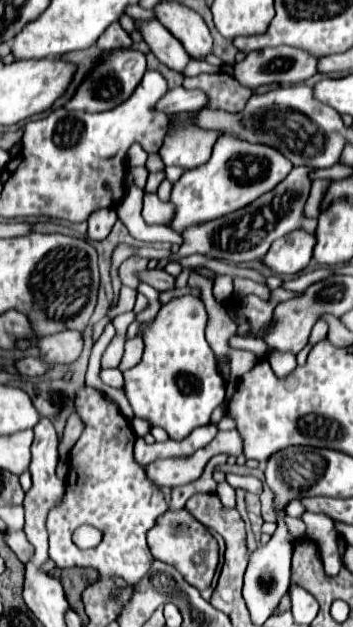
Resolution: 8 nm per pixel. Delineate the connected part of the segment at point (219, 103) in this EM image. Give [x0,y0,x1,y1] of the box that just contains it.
[182,74,252,114]

